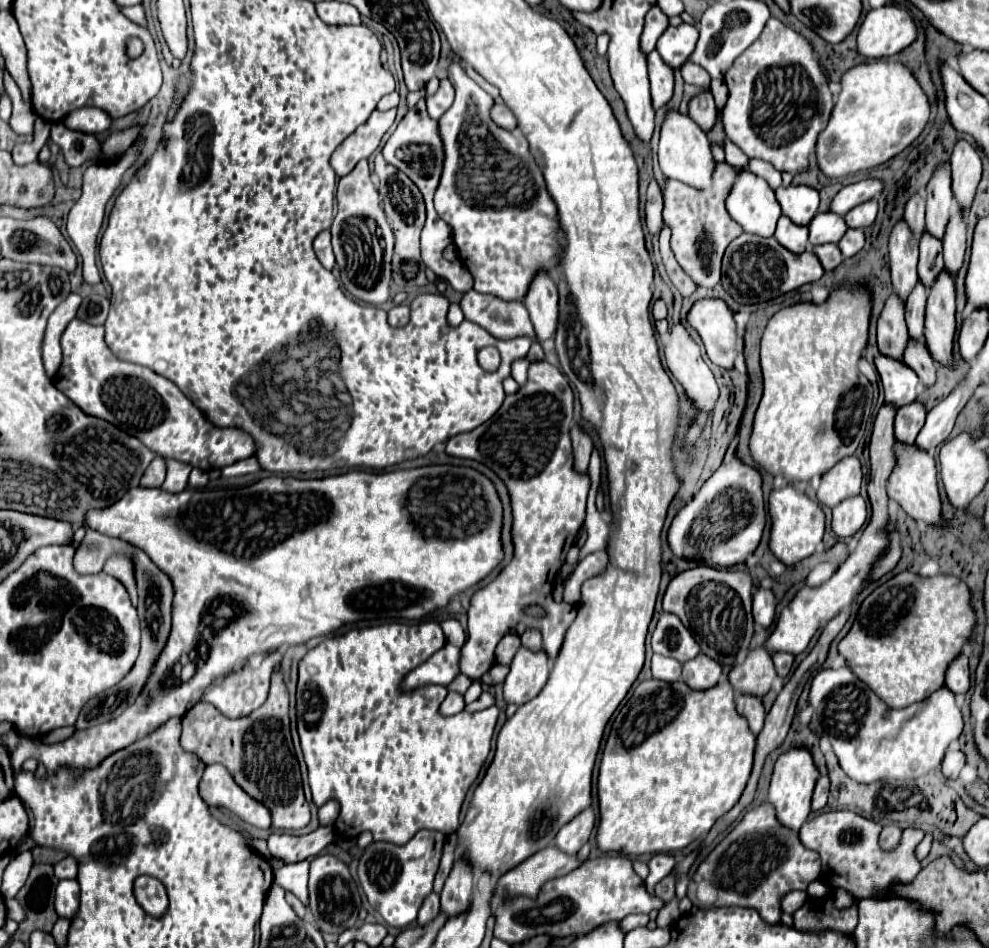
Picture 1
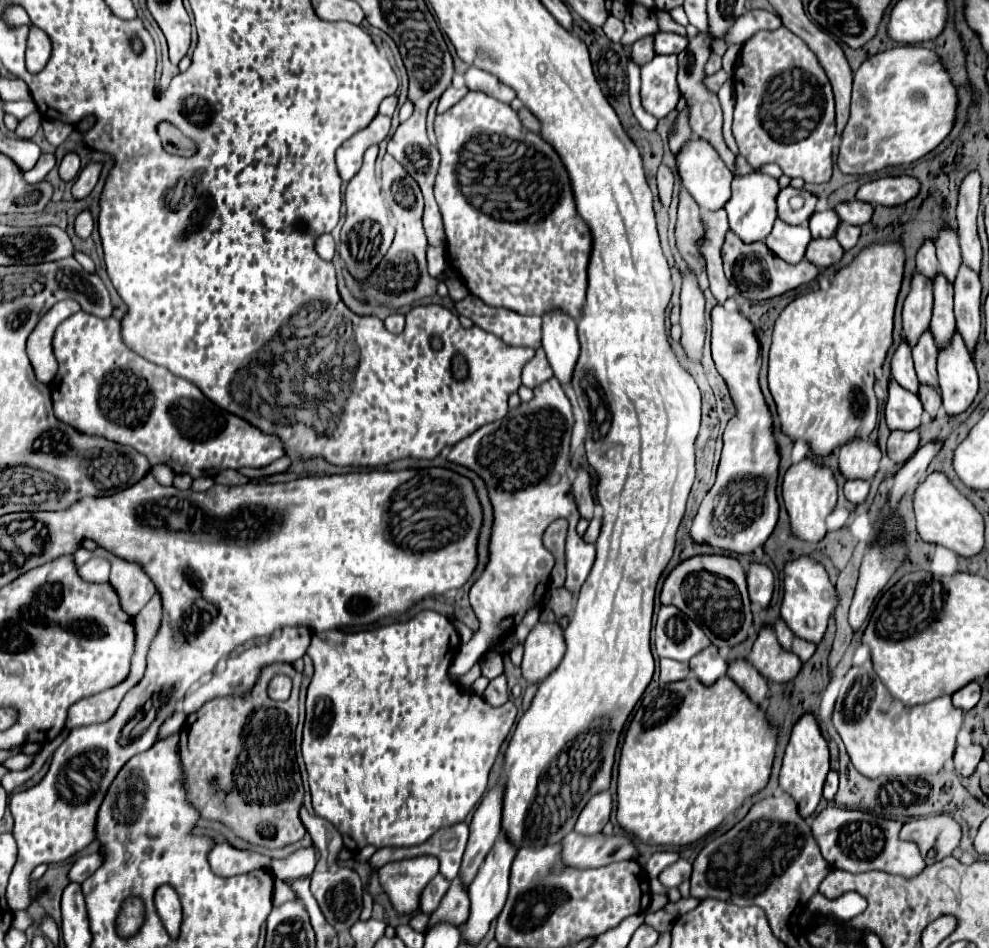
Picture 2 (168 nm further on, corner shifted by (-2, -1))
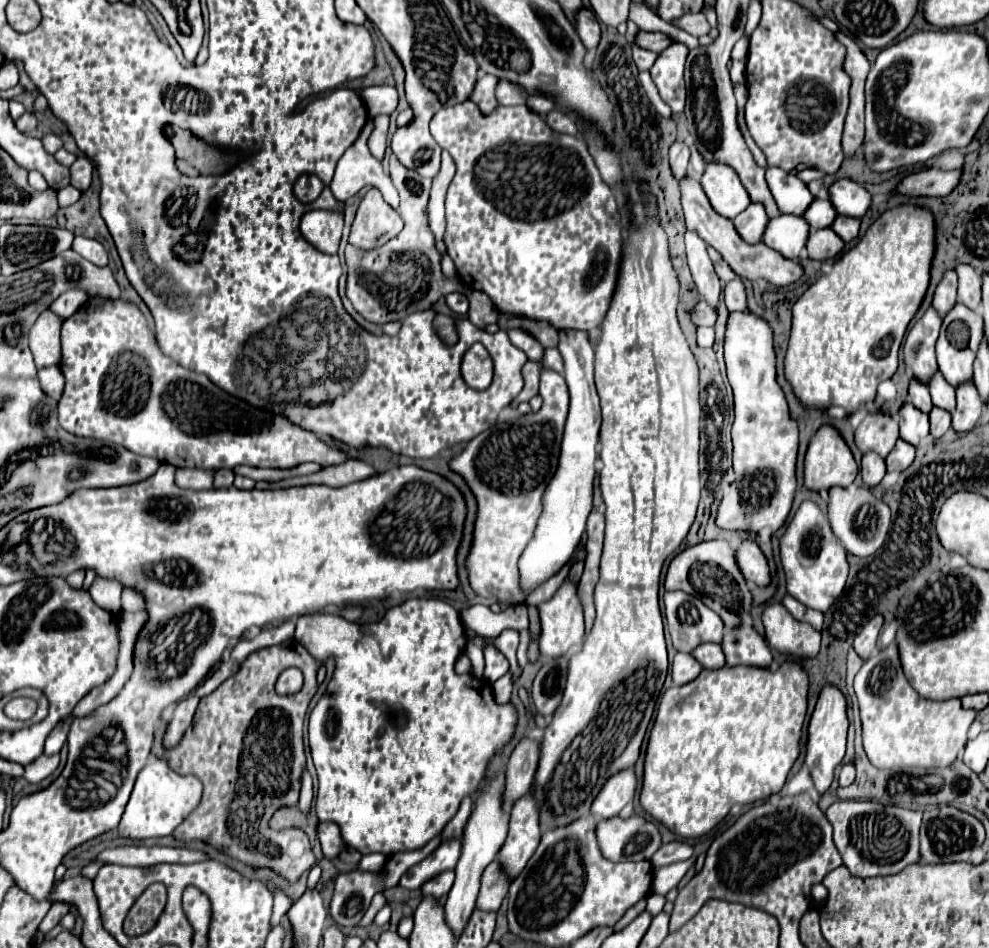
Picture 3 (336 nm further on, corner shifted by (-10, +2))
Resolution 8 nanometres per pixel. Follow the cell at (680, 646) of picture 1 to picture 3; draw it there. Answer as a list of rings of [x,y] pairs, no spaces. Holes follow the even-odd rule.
[[[665,592],[663,604],[673,646],[679,652],[691,652],[705,642],[721,642],[725,628],[721,616],[711,612],[701,600],[695,600],[695,596]]]

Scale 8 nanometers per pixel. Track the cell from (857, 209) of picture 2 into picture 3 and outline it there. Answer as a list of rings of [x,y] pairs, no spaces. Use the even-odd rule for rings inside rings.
[[[839,178],[829,186],[829,198],[837,214],[861,218],[871,206],[871,194],[851,178]]]

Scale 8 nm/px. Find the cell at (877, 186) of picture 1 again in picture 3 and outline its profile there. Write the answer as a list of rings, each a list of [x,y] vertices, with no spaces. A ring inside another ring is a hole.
[[[929,168],[929,170],[921,170],[917,174],[907,176],[897,192],[901,194],[909,194],[909,196],[947,196],[949,192],[955,190],[955,186],[961,180],[963,170],[939,170],[939,168]]]

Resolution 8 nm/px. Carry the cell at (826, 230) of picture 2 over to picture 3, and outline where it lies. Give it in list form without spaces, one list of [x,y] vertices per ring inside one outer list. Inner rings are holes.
[[[815,198],[811,202],[811,206],[807,208],[807,214],[803,214],[803,218],[807,220],[807,224],[817,230],[817,228],[829,228],[835,220],[837,212],[833,208],[833,204],[829,200],[819,200]]]

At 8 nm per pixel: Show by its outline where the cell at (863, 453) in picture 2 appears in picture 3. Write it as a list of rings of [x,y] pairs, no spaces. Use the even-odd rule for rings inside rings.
[[[869,414],[859,428],[855,430],[855,442],[861,452],[875,450],[881,454],[881,458],[887,458],[887,454],[895,448],[895,442],[899,440],[899,428],[897,420],[891,414]]]

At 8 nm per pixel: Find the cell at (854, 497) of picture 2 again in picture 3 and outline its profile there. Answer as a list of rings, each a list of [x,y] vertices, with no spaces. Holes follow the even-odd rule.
[[[865,452],[861,460],[861,476],[867,486],[877,486],[885,476],[885,460],[877,452]]]

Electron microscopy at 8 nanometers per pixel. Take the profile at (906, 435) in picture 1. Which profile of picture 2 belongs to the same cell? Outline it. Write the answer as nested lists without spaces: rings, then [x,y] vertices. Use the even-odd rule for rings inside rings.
[[[891,431],[887,455],[895,463],[905,463],[919,447],[919,431]]]

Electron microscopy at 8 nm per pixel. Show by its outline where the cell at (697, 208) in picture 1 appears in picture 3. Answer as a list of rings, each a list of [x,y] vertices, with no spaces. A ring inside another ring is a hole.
[[[741,278],[731,280],[731,282],[725,286],[725,304],[727,304],[729,312],[743,312],[743,310],[747,310],[745,286],[743,286]]]

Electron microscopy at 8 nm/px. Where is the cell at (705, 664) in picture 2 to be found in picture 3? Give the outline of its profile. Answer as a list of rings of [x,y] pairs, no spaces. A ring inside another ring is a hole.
[[[703,644],[699,648],[695,648],[695,652],[691,652],[695,656],[695,660],[703,666],[703,668],[721,668],[725,666],[725,656],[719,644]]]

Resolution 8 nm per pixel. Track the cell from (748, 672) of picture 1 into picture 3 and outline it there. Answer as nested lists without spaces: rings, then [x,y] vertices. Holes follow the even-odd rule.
[[[767,604],[763,610],[765,640],[771,648],[787,654],[789,658],[817,656],[821,632],[807,622],[799,622],[787,612],[783,604]]]

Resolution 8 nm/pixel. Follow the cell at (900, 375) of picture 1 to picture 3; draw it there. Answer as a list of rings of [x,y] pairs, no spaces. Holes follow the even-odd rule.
[[[905,404],[899,410],[899,432],[901,432],[901,440],[917,448],[921,440],[929,436],[929,416],[919,412],[911,404]]]

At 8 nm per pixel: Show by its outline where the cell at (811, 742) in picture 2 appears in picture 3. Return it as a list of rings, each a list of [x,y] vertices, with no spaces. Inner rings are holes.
[[[825,684],[819,694],[811,722],[809,722],[809,740],[807,740],[807,756],[805,756],[805,766],[811,770],[811,778],[819,794],[829,790],[833,776],[835,776],[835,768],[841,764],[845,756],[847,730],[849,730],[847,700],[835,684]]]

